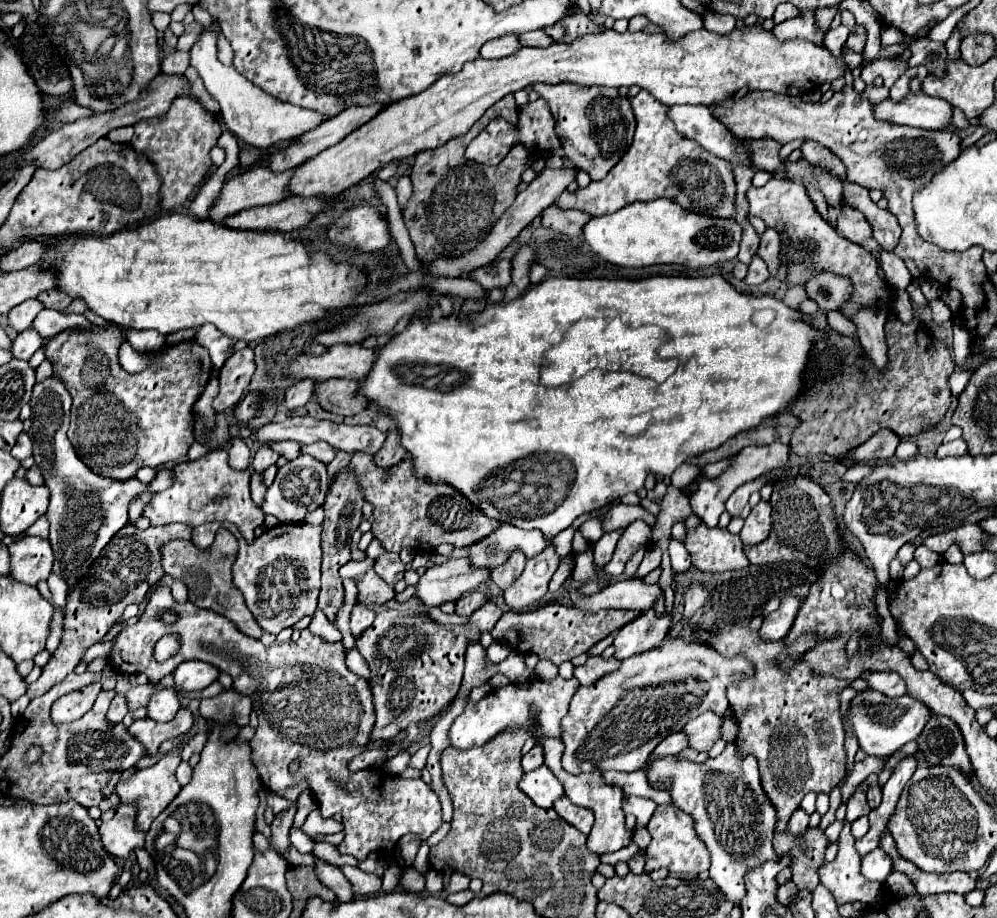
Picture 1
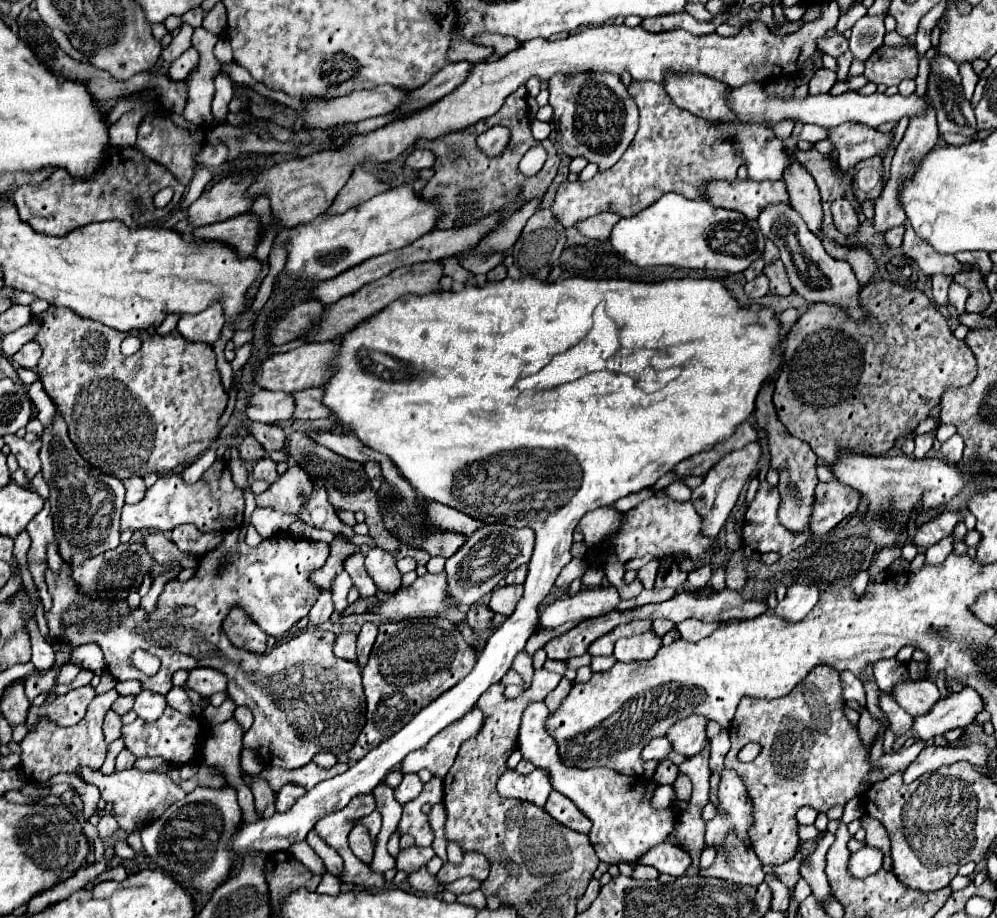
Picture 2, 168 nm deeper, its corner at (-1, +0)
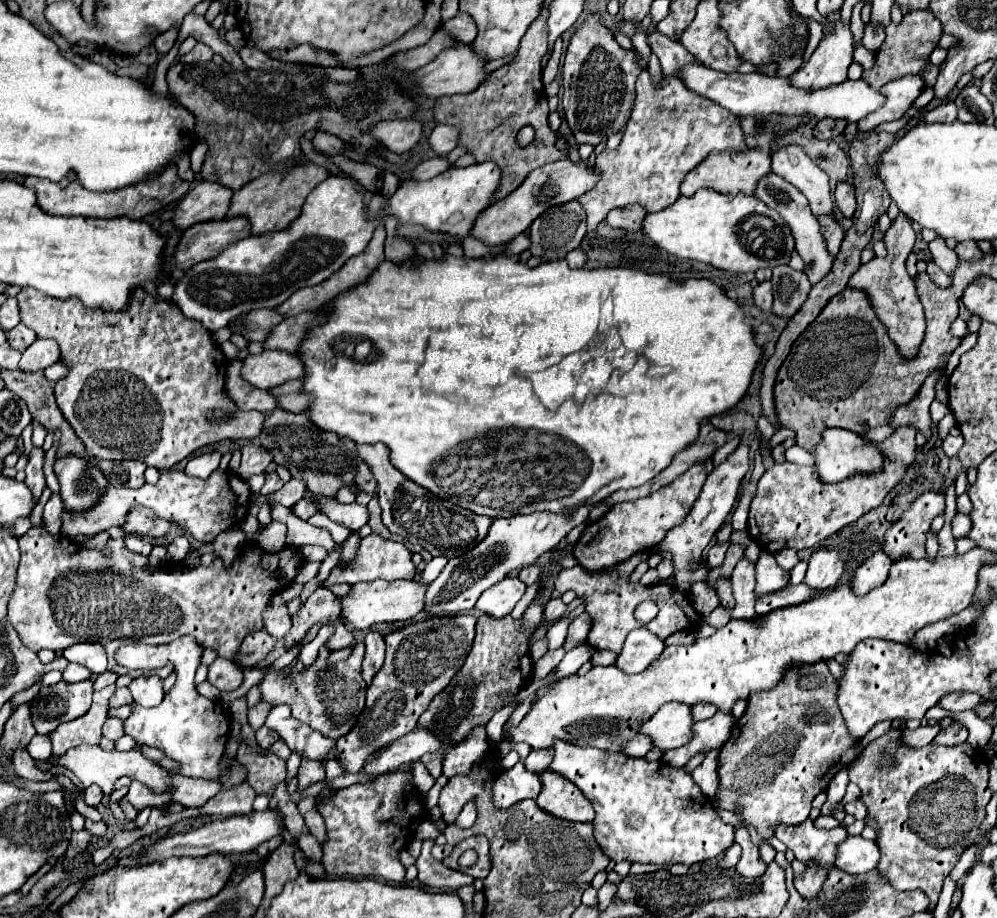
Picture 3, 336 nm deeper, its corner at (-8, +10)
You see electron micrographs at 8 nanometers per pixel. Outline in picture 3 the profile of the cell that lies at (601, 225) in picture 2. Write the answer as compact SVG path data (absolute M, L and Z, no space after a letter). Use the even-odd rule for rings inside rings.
M629 204L623 208L615 208L607 214L605 222L611 228L623 228L623 230L639 230L641 228L641 220L647 214L645 208L641 208L639 204Z

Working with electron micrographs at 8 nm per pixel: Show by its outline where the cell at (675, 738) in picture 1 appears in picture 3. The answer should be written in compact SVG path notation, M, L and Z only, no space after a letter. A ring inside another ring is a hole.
M639 734L639 736L635 736L635 740L631 740L631 744L627 744L625 754L627 754L627 756L645 756L651 748L653 748L651 736Z

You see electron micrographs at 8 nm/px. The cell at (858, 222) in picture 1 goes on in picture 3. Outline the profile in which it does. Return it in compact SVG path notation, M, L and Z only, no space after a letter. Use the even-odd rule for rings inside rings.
M839 182L837 184L835 200L837 200L837 206L843 212L843 216L851 218L855 208L857 208L857 202L855 202L855 194L853 194L853 190L851 190L851 186L847 182Z

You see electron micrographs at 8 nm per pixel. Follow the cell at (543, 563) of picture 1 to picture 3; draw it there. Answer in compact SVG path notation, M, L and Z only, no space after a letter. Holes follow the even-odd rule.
M505 578L499 584L495 584L489 590L485 590L481 594L481 598L477 600L475 608L479 612L483 612L483 614L489 614L489 616L495 616L495 618L503 618L521 600L521 596L525 594L525 588L527 586L519 578Z

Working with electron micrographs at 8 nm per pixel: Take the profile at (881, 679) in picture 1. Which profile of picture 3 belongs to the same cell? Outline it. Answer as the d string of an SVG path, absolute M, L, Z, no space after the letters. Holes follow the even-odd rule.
M949 692L937 702L937 706L949 712L963 712L963 710L973 710L979 702L981 696L975 692Z

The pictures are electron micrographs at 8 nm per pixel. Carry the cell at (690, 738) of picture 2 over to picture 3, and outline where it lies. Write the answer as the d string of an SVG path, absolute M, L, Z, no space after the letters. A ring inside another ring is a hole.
M671 702L663 704L659 712L643 724L641 732L653 738L653 746L661 750L671 750L687 744L693 738L693 714L687 704Z

